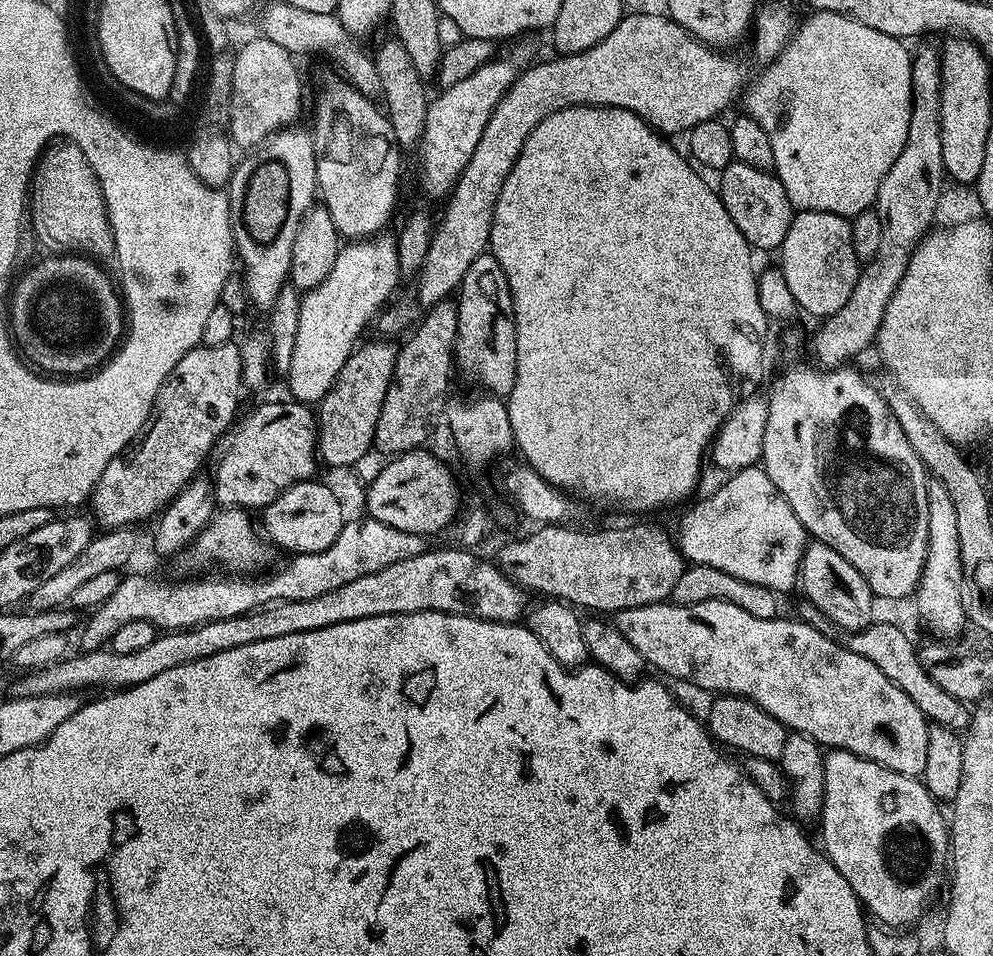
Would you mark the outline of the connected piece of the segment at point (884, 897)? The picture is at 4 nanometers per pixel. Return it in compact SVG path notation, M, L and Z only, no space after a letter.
M832 750L824 758L824 806L820 809L819 823L820 828L824 831L823 851L826 853L828 860L850 882L854 894L860 899L861 905L866 909L867 915L872 916L874 921L879 922L885 929L889 930L908 930L919 923L924 914L929 911L928 903L932 900L932 895L940 888L940 883L945 883L946 869L950 864L950 849L948 846L948 825L946 816L940 813L941 805L935 796L928 792L927 786L924 785L917 777L898 774L878 762L870 762L866 758L856 756L852 752L843 750Z

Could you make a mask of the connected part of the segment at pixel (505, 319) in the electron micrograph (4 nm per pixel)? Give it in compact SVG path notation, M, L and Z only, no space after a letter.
M491 254L474 258L470 262L470 270L466 270L466 278L462 278L456 300L458 310L458 334L454 364L460 368L476 384L481 384L485 393L506 398L514 390L516 377L516 322L512 318L512 295L506 282L506 274L502 274L502 266Z

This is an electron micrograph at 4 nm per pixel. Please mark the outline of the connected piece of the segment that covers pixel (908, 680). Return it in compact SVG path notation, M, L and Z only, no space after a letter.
M879 622L868 624L861 632L849 635L846 646L852 653L862 654L866 662L874 662L874 666L878 666L878 670L882 670L882 674L886 674L886 678L890 678L890 682L894 682L894 686L898 686L902 694L906 694L906 698L910 698L910 702L922 710L925 720L938 723L943 728L967 729L970 723L969 705L954 694L946 694L946 690L942 690L942 686L930 678L920 661L917 645L912 645L911 638L898 625Z

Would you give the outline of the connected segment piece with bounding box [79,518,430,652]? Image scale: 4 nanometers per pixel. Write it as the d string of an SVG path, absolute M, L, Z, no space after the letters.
M345 519L338 538L334 538L334 546L314 554L301 552L293 555L281 568L273 567L263 574L201 575L199 578L184 578L181 584L171 584L168 580L155 580L152 576L144 576L140 580L141 586L152 588L148 592L148 600L152 603L149 608L140 608L144 596L136 589L135 582L128 578L121 579L120 588L114 590L110 598L106 598L101 608L95 609L89 615L92 617L80 636L79 647L86 652L103 649L111 641L112 635L126 622L145 620L157 630L195 628L197 624L205 624L207 620L243 616L246 612L254 612L273 602L302 602L306 598L318 598L318 594L338 590L338 586L346 586L346 582L354 582L354 578L362 578L362 574L386 570L386 566L394 566L394 562L402 562L406 558L414 558L429 551L429 541L423 536L406 534L406 530L394 530L394 526L386 522L363 519Z

